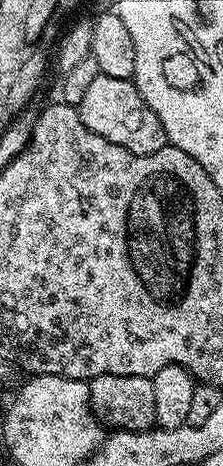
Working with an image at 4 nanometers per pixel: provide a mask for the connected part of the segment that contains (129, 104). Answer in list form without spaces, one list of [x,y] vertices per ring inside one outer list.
[[[99,75],[93,78],[85,98],[77,105],[79,121],[93,134],[101,134],[109,142],[121,146],[138,156],[157,154],[157,150],[168,147],[169,141],[161,126],[161,118],[141,98],[134,79],[109,78]]]

